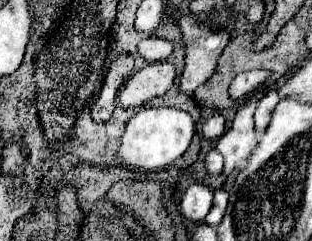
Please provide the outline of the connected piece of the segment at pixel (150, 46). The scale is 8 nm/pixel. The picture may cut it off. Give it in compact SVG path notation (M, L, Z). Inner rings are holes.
M148 37L138 44L138 51L148 62L165 60L174 49L172 42L163 38Z

